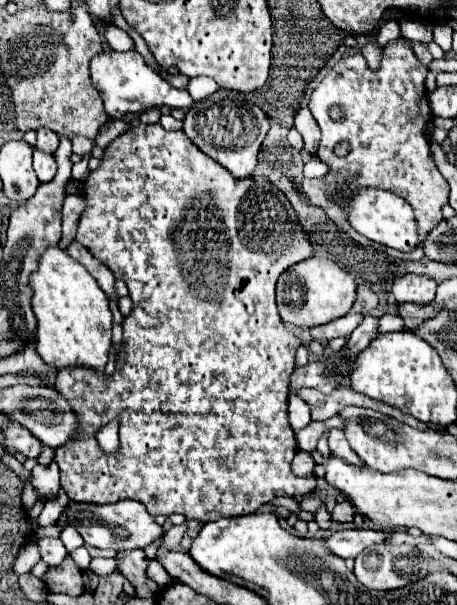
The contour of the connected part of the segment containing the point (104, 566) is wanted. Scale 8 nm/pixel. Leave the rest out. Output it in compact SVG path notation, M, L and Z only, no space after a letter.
M93 558L89 569L95 571L97 575L109 575L117 569L117 561L115 558Z

